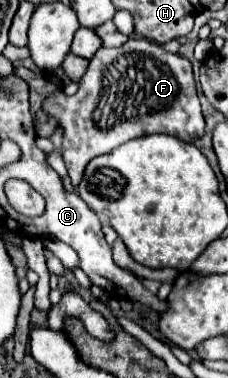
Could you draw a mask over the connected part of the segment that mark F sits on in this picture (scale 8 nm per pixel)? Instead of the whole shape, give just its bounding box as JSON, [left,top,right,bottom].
[44,39,204,187]

